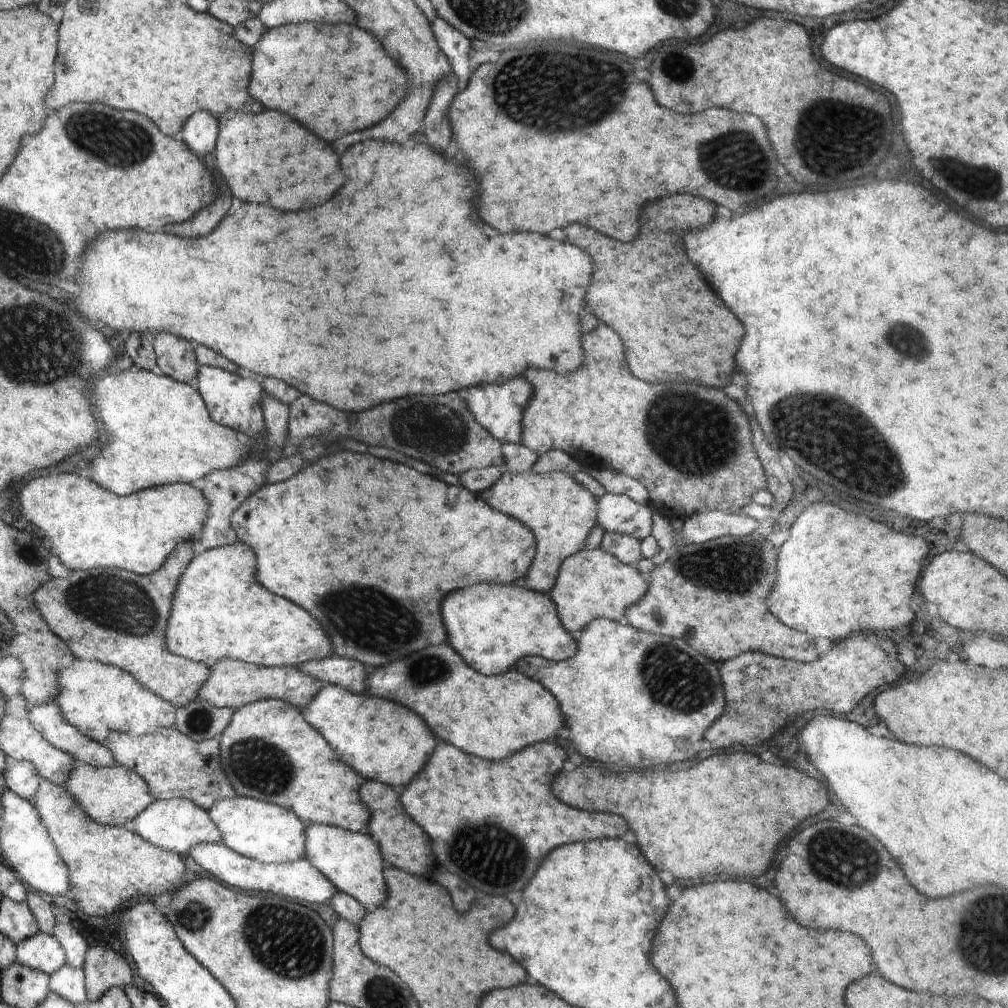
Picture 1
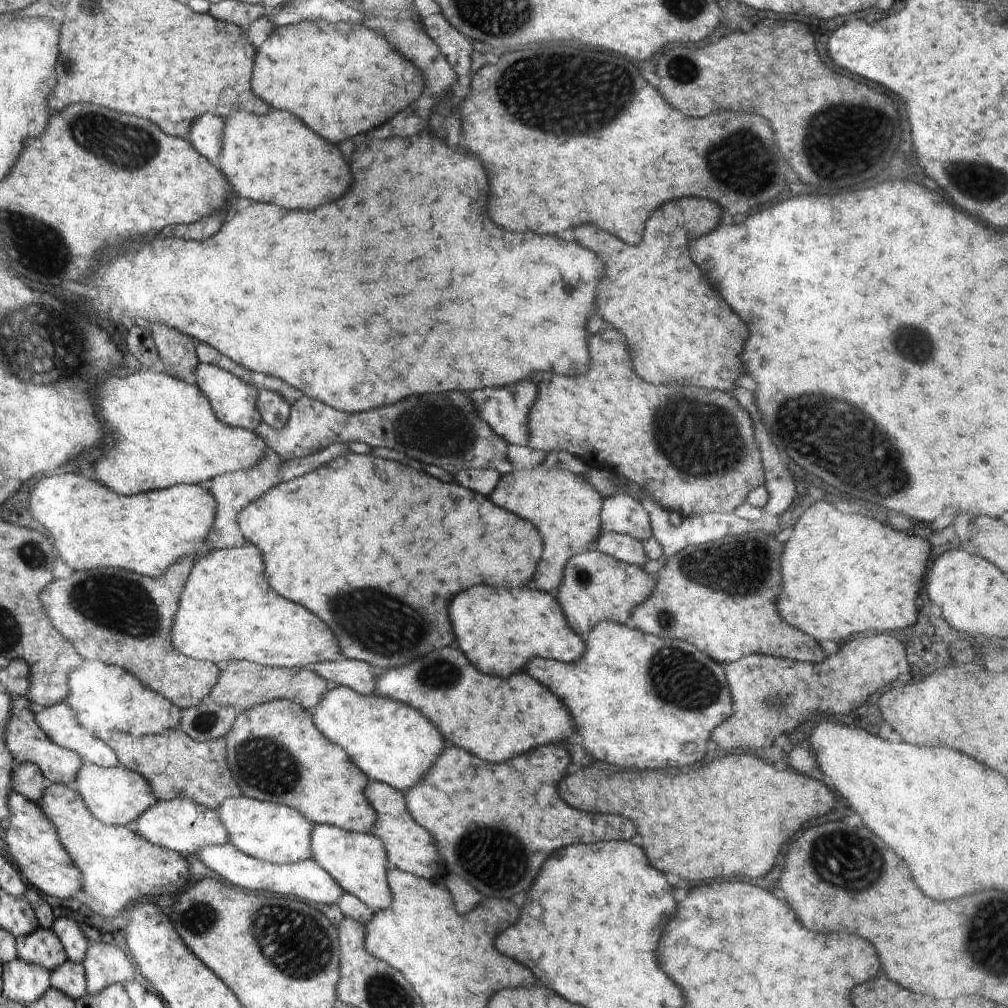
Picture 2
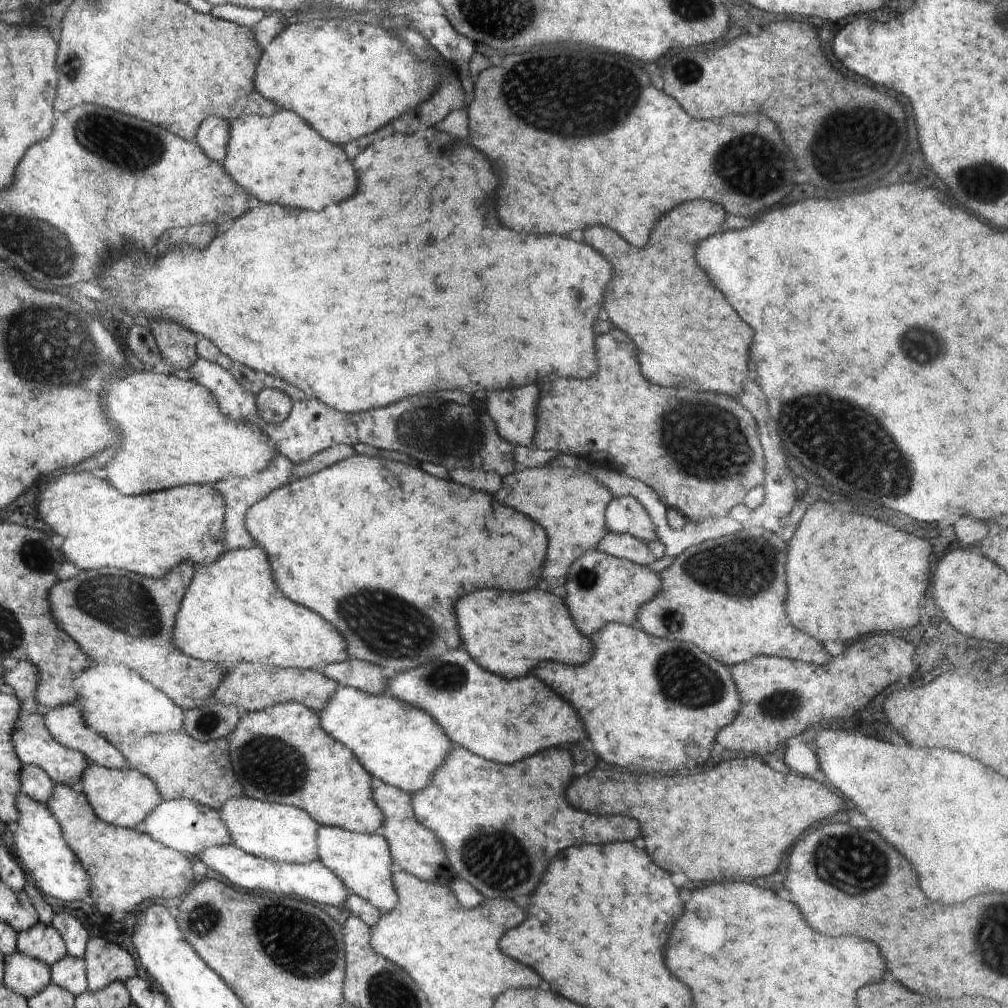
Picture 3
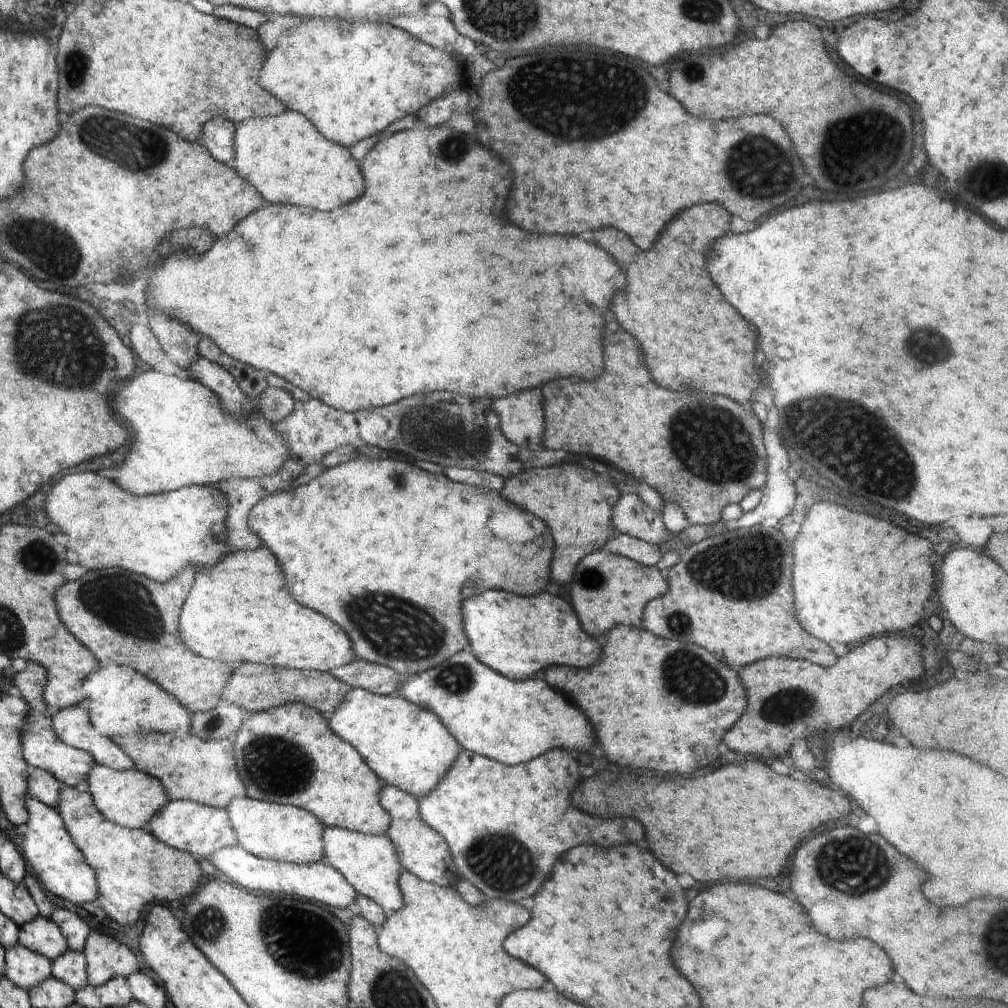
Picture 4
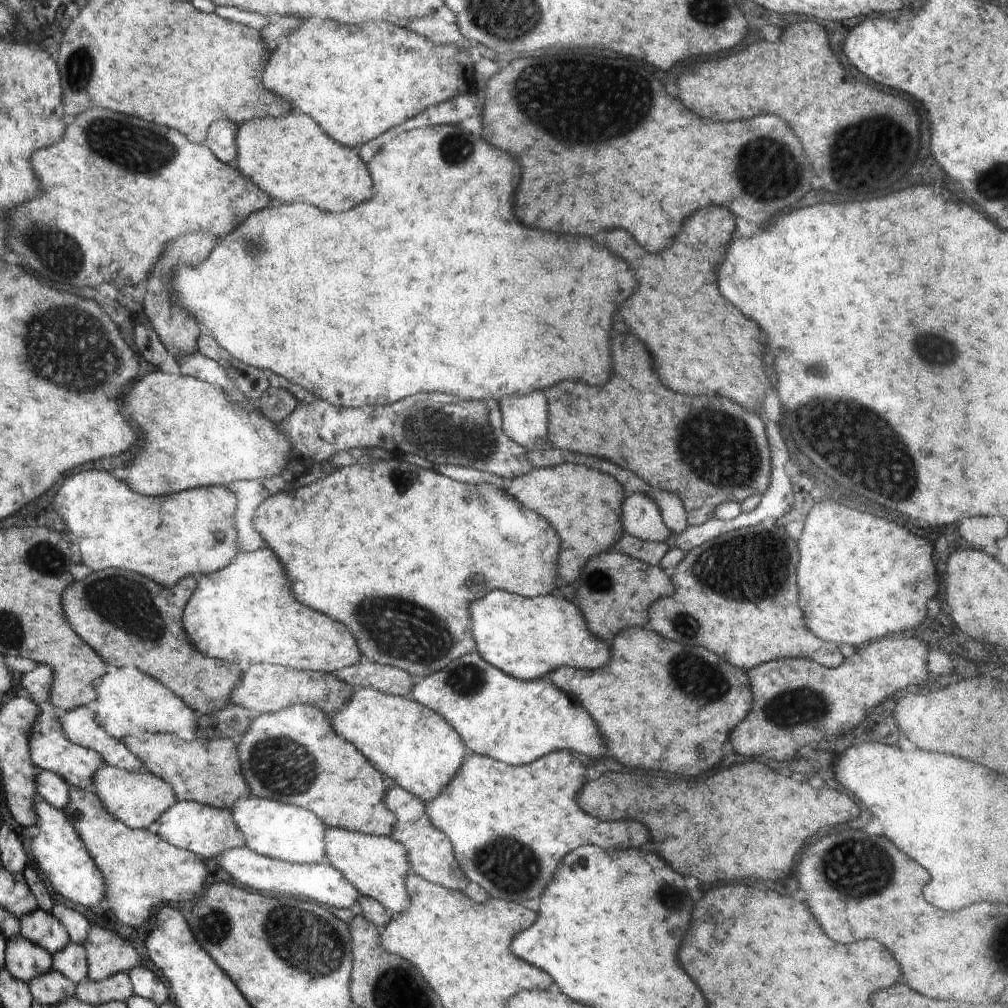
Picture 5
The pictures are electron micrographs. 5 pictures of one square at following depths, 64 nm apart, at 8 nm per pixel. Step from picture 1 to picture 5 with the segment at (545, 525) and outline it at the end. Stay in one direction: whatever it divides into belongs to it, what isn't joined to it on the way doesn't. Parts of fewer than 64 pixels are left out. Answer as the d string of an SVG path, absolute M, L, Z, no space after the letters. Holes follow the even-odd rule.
M578 463L536 467L524 476L513 478L508 494L543 516L559 534L559 584L575 585L587 561L612 550L625 534L621 508L628 492L613 476L599 470Z

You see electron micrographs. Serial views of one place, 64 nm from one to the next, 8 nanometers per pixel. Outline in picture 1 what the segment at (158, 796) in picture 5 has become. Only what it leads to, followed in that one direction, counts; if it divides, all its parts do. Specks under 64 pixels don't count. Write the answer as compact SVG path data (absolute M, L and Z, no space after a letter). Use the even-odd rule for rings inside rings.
M77 761L66 787L73 793L78 804L81 804L81 807L98 824L106 826L123 826L127 821L140 815L149 804L154 802L149 793L148 785L142 780L142 777L118 764L111 767L95 767Z

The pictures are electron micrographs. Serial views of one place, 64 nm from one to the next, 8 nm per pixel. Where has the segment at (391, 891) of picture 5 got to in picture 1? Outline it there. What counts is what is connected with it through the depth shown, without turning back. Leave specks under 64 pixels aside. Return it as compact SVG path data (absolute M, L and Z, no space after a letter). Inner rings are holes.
M309 823L305 837L305 859L327 876L338 891L353 896L367 911L385 904L388 894L383 870L386 864L379 844L367 831L357 833L324 823Z

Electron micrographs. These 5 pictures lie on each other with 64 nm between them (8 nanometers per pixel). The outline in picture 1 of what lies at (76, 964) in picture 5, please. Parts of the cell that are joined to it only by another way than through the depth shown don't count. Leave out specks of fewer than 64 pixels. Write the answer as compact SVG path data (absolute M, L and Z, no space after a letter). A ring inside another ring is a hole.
M63 964L49 976L49 988L74 1006L88 1000L82 967Z

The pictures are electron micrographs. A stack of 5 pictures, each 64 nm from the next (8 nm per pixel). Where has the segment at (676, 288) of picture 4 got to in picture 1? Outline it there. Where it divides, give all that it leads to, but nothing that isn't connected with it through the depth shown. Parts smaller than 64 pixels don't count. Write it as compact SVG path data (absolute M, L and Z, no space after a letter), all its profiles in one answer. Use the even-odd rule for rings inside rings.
M670 194L662 200L656 200L644 208L640 236L628 244L602 236L600 232L580 224L570 224L564 228L568 242L580 246L582 250L588 250L588 254L594 256L596 270L586 294L586 302L600 320L606 320L606 324L620 334L626 348L630 372L640 380L646 380L650 384L680 380L722 388L728 384L728 376L734 372L734 354L744 336L744 326L734 314L728 318L726 304L722 304L722 298L706 284L698 268L690 264L683 242L683 236L690 228L705 227L714 220L716 206L716 203L708 199L694 198L690 194Z

